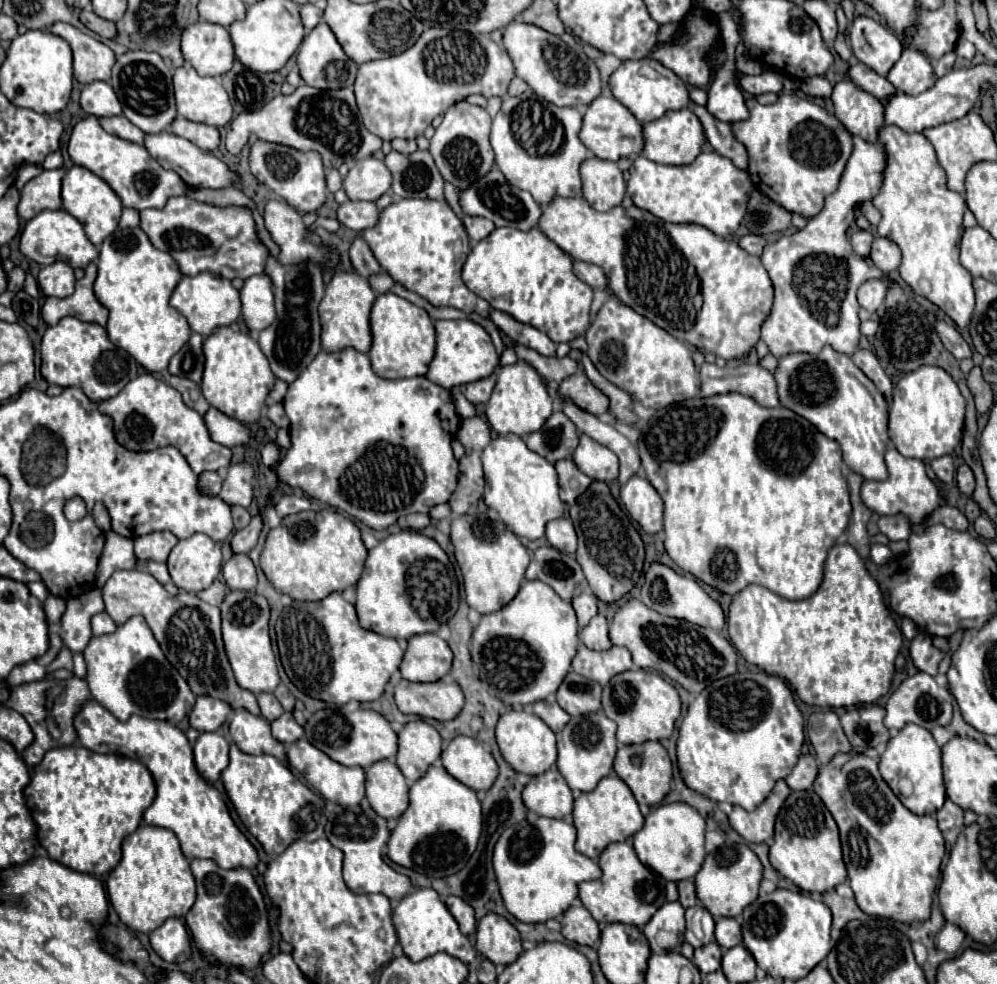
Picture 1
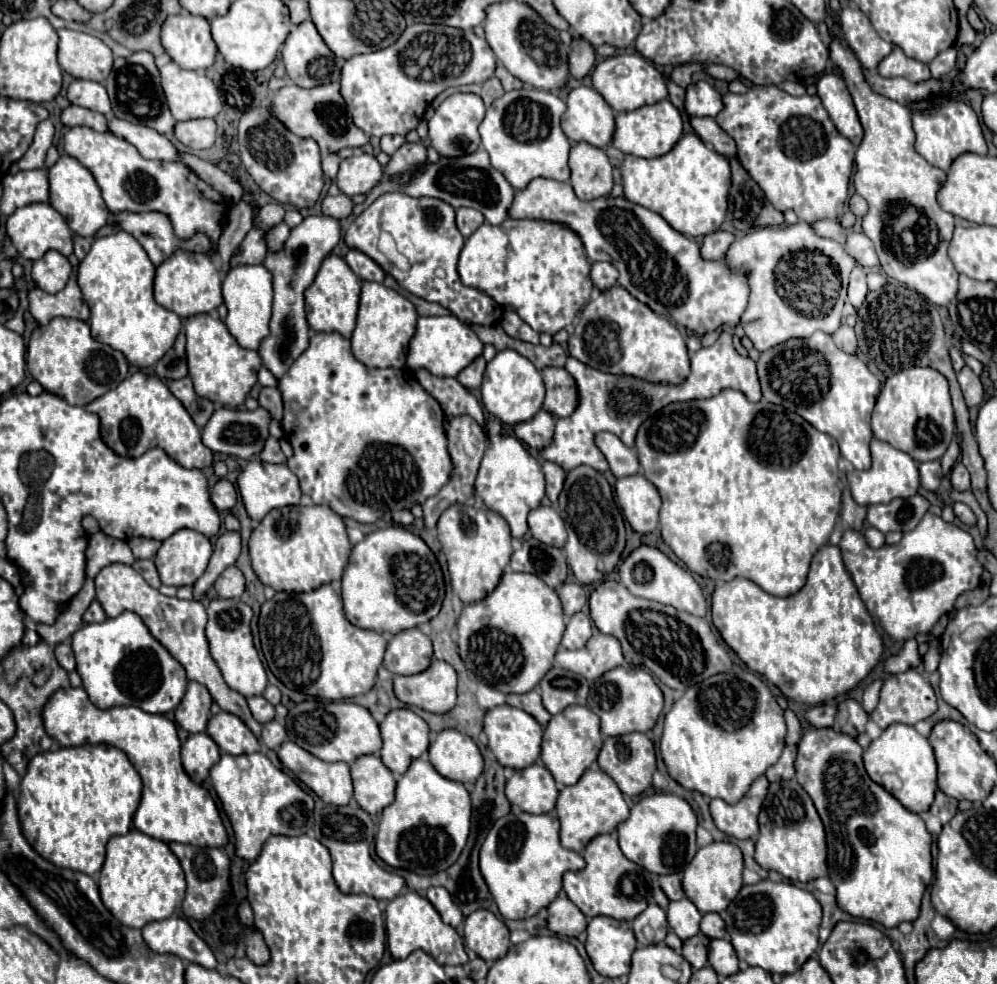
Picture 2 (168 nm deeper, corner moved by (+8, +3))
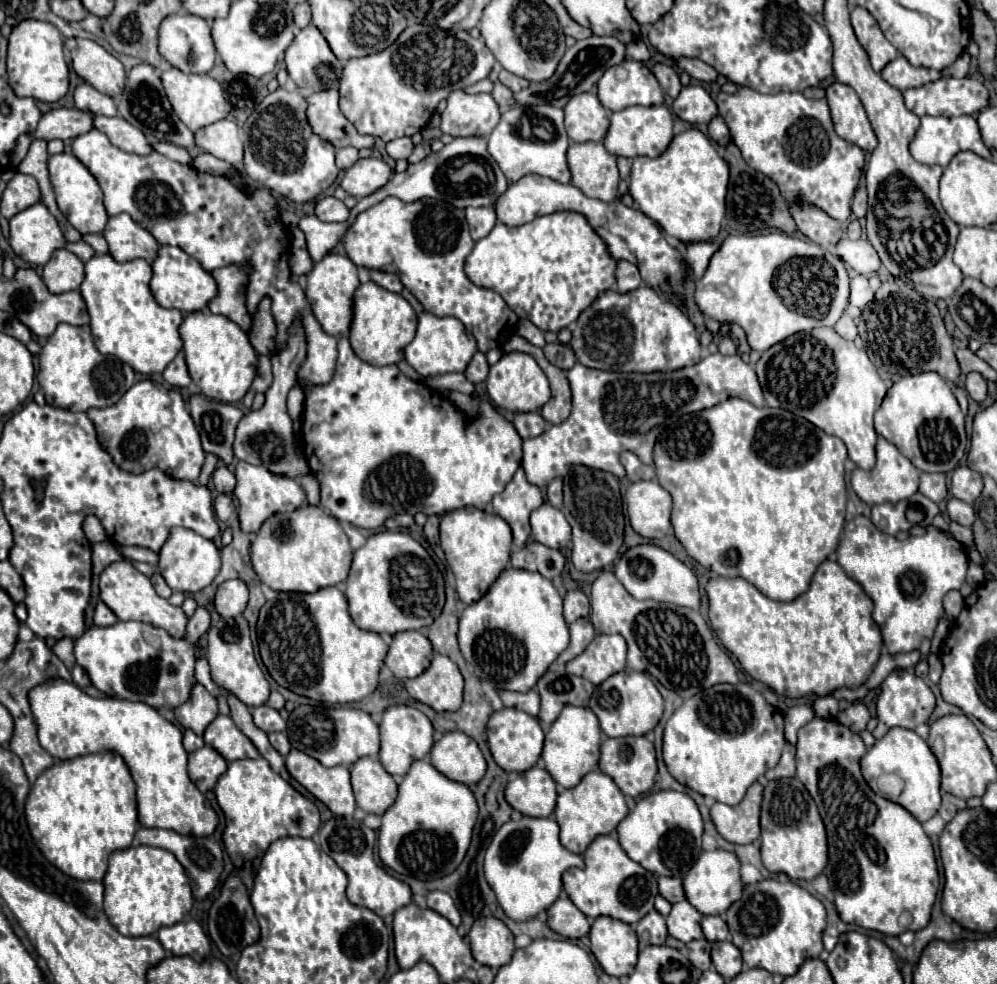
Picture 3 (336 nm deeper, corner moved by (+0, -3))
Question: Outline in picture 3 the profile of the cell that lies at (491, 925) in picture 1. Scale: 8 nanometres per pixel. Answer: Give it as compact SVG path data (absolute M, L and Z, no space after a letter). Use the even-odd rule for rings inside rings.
M493 916L475 920L469 932L469 942L473 958L489 968L505 966L515 952L511 930Z

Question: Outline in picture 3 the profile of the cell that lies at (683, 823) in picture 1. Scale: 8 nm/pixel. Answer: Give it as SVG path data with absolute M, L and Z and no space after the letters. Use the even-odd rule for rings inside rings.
M661 790L643 796L635 810L617 826L619 844L631 860L657 876L677 878L683 878L701 856L701 834L703 820L697 804L687 794L675 790Z

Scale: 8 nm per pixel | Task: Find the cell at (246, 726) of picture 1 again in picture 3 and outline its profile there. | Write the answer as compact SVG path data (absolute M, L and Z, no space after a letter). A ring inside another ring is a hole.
M217 716L203 734L205 742L213 746L227 762L241 758L259 758L255 744L237 728L231 716Z

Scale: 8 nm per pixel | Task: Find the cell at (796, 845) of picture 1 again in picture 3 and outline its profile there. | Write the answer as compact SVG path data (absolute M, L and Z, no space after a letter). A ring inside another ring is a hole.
M799 778L771 780L763 790L761 860L769 872L783 872L791 880L813 880L827 866L825 826L813 798Z

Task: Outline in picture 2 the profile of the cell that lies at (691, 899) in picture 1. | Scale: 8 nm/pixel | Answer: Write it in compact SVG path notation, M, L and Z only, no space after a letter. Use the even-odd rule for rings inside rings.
M677 874L659 876L659 884L661 884L661 890L667 894L669 900L681 900L685 896L683 888L681 888L681 878Z

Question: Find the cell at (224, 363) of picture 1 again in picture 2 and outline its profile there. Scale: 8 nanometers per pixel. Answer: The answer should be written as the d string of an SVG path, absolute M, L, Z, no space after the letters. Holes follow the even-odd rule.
M195 314L185 322L187 336L187 364L189 376L199 396L209 398L221 406L241 406L257 382L257 370L261 366L261 358L253 350L245 350L237 344L237 340L229 334L223 320L213 318L211 314Z

